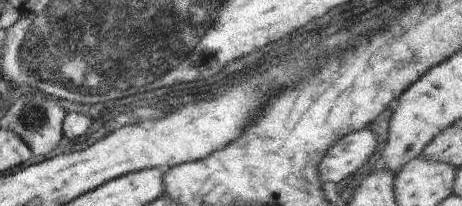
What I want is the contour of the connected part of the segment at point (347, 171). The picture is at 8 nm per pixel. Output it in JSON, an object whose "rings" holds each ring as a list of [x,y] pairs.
{"rings":[[[364,128],[339,138],[320,159],[317,171],[322,184],[339,183],[363,167],[377,146],[372,129]]]}

